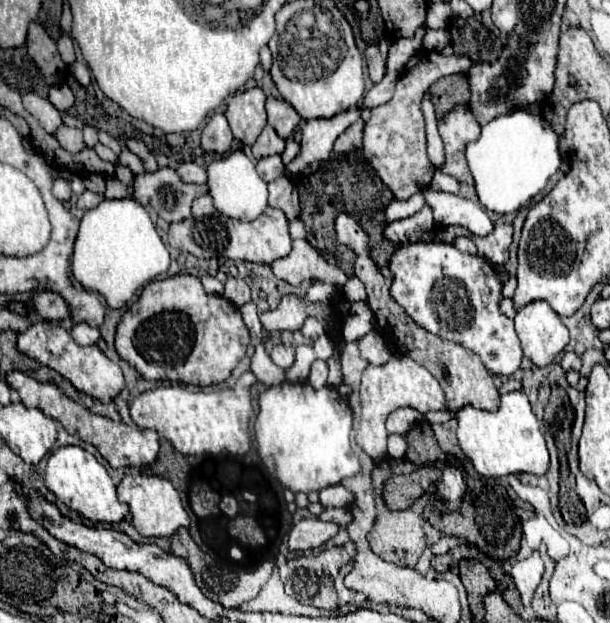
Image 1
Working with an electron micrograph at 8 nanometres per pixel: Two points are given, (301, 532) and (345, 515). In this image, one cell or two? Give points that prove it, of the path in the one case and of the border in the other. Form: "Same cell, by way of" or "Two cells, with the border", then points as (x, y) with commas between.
Two cells, with the border (319, 518), (322, 521), (336, 523), (336, 525), (339, 525), (341, 528)

